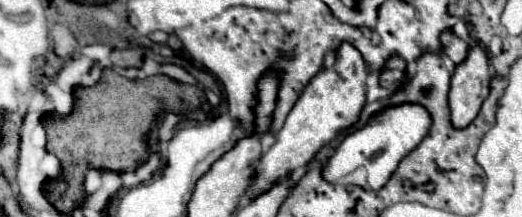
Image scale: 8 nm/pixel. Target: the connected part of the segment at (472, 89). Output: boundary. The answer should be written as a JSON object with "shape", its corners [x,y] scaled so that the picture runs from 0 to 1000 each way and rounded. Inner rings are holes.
{"shape":[[[920,207],[897,226],[897,263],[874,300],[862,392],[866,576],[893,585],[908,558],[923,465],[935,447],[939,309],[931,235]]]}

